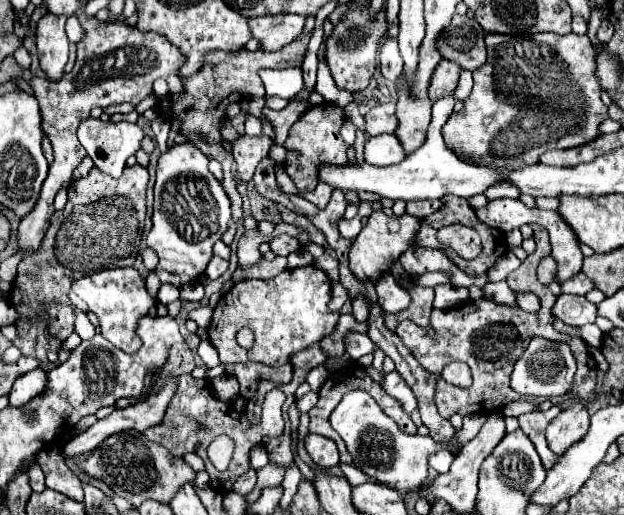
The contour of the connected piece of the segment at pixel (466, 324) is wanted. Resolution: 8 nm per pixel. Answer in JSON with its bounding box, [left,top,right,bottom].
[396,230,562,418]

